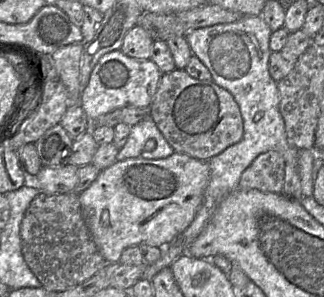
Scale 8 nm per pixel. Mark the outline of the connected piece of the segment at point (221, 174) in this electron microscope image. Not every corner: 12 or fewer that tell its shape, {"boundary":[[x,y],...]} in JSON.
{"boundary":[[262,16],[185,35],[233,96],[244,133],[208,160],[194,220],[147,266],[151,281],[186,253],[257,156],[294,148],[269,74]]}

